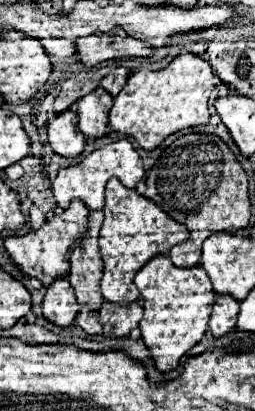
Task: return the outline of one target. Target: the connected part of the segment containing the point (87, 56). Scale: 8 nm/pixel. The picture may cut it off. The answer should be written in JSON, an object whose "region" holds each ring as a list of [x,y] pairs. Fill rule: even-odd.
{"region":[[[88,35],[84,39],[76,39],[76,55],[86,67],[94,67],[106,59],[132,57],[136,55],[130,47],[134,39],[114,37],[114,35]]]}

